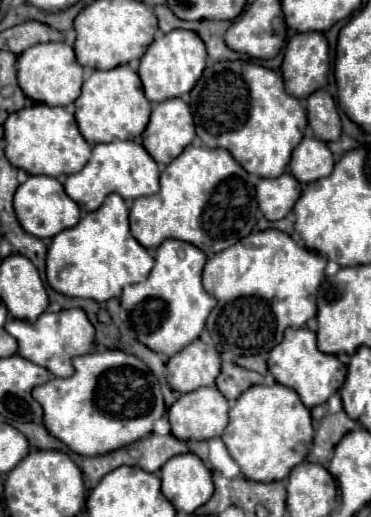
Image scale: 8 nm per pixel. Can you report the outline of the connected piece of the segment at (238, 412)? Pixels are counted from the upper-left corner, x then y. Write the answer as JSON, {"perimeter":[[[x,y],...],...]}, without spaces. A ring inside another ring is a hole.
{"perimeter":[[[281,384],[251,386],[229,410],[229,426],[221,440],[245,478],[255,482],[275,482],[285,480],[293,466],[307,458],[313,440],[311,422],[309,408],[297,398],[295,390]]]}

